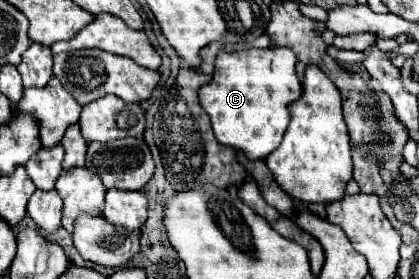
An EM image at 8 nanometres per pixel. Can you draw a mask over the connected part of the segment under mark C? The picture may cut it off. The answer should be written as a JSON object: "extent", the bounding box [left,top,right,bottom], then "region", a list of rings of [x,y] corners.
{"extent":[198,48,302,160],"region":[[[250,48],[242,52],[220,52],[216,56],[216,70],[212,80],[198,90],[200,104],[208,112],[212,120],[212,130],[218,142],[242,150],[250,160],[266,158],[272,150],[276,150],[282,142],[282,134],[288,128],[288,104],[298,100],[302,94],[302,86],[296,73],[296,56],[290,48]]]}

